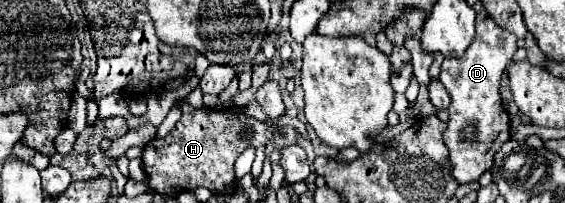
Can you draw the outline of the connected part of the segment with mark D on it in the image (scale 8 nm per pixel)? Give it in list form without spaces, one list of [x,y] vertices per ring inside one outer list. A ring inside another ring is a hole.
[[[485,18],[477,22],[477,34],[471,42],[469,50],[465,50],[459,58],[445,58],[439,72],[439,82],[451,96],[449,104],[449,128],[443,132],[445,146],[449,150],[449,160],[453,164],[455,180],[463,184],[477,182],[483,172],[493,166],[493,154],[511,138],[511,120],[509,114],[503,110],[503,102],[499,96],[501,76],[507,64],[513,60],[517,52],[517,36],[503,30],[493,22],[493,18]],[[465,124],[477,126],[477,142],[475,144],[461,144],[461,130]]]

